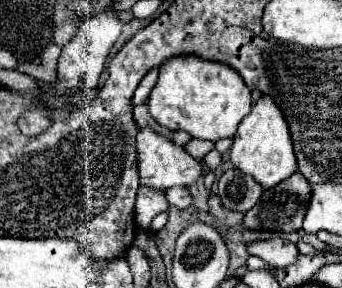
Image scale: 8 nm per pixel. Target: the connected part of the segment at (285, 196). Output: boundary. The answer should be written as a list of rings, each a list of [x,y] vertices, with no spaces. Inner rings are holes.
[[[294,172],[292,178],[288,178],[286,182],[280,182],[278,186],[266,190],[262,198],[256,202],[256,206],[244,214],[242,224],[248,230],[262,230],[262,232],[274,232],[274,234],[296,232],[302,228],[302,218],[306,214],[308,200],[310,200],[310,182],[302,178],[302,174]]]

